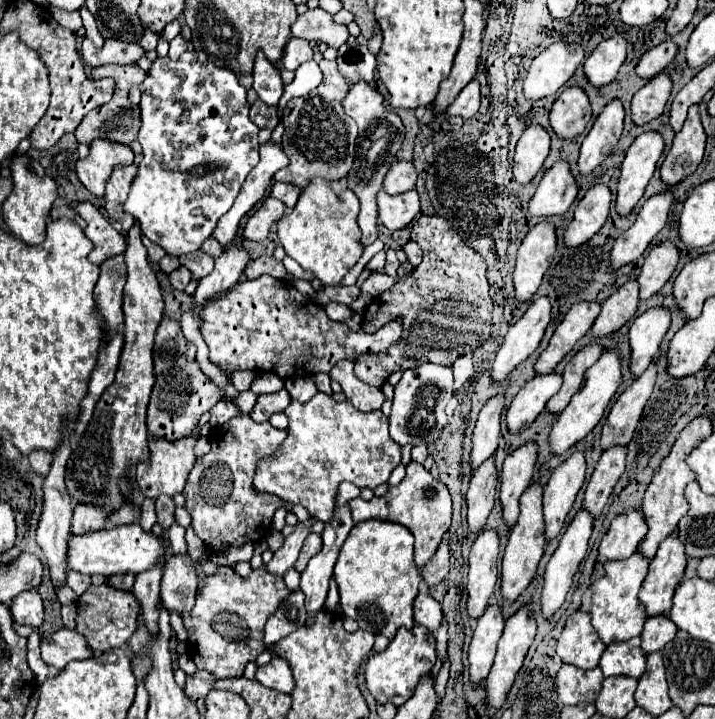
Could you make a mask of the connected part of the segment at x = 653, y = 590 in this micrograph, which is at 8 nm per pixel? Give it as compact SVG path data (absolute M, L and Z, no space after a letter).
M669 535L659 545L657 555L649 565L649 573L639 591L639 601L645 607L647 617L669 613L671 597L683 577L685 565L687 557L683 543L675 535Z

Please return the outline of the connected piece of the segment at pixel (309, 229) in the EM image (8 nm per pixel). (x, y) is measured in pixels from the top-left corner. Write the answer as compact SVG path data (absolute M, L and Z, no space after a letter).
M317 177L309 181L309 185L303 187L293 211L277 221L277 237L285 253L303 269L315 273L323 285L337 285L363 253L359 243L361 231L357 227L357 195L347 187L333 191L331 183L341 181L321 181Z

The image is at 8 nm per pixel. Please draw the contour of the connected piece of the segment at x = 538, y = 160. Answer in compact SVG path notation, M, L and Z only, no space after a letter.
M527 127L517 141L513 155L513 179L527 185L541 169L545 157L549 155L551 137L543 127Z

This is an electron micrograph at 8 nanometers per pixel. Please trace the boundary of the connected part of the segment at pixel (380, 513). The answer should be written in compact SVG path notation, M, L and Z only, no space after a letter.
M411 461L405 467L405 477L399 485L391 487L387 495L383 497L373 497L371 501L365 501L361 497L349 501L353 521L367 521L367 519L383 519L383 521L393 521L405 525L413 537L415 537L415 565L421 569L437 551L443 535L447 533L451 525L451 495L447 487L435 479L421 463Z

